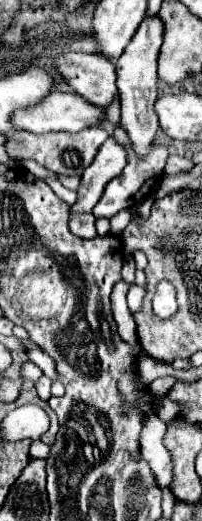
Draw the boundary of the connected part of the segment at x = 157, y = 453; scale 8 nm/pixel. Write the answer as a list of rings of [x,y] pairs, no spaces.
[[[153,412],[147,413],[145,427],[141,431],[141,451],[149,461],[153,473],[157,475],[157,483],[161,487],[171,487],[173,483],[173,459],[169,449],[163,445],[163,435],[167,425]]]

